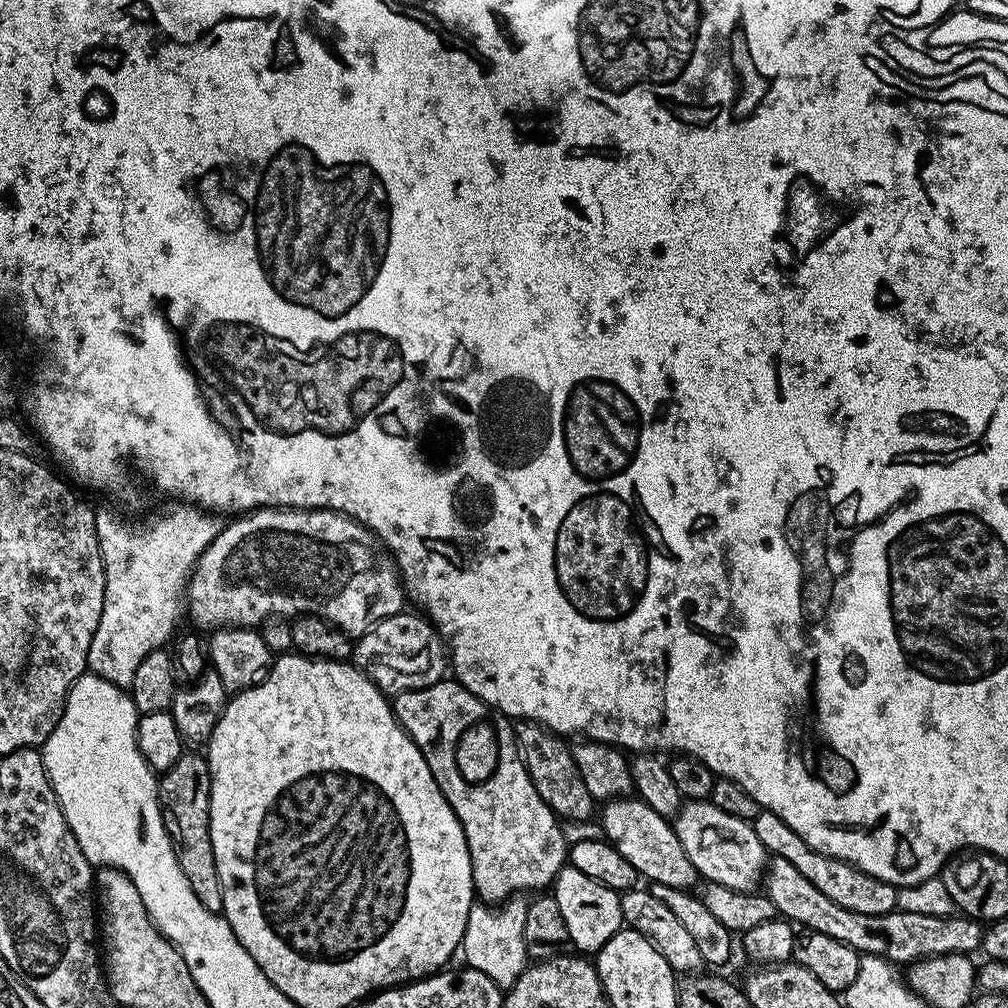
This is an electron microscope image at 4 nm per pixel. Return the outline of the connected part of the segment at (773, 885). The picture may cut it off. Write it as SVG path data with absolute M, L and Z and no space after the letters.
M772 856L769 859L764 870L762 891L770 898L770 902L774 902L777 913L793 925L801 929L818 930L818 934L827 934L829 938L834 938L837 942L842 942L865 956L880 956L886 962L892 963L893 960L896 964L904 964L903 966L911 965L917 960L924 960L928 956L945 956L946 954L967 956L975 953L975 948L977 951L984 939L984 928L981 921L963 914L935 916L934 914L918 914L899 910L886 914L858 914L858 910L846 910L846 906L838 906L834 898L826 898L826 894L822 894L822 890L818 890L818 886L814 886L810 878L802 878L798 869L781 856Z

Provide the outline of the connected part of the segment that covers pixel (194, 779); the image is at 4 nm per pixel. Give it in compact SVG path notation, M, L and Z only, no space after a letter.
M185 751L178 762L174 762L174 766L159 777L160 813L172 843L174 858L178 858L182 874L186 874L186 882L190 882L190 890L194 890L198 902L202 902L206 910L223 913L222 882L214 862L214 842L210 838L212 775L207 755L200 753L199 756L196 752L199 751Z

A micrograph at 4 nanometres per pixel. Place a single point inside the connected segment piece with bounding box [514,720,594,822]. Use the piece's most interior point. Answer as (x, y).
(547, 755)

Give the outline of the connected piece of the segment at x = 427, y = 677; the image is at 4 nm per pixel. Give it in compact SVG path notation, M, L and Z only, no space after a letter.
M405 610L380 620L355 641L352 650L351 663L363 670L389 698L395 698L402 692L429 688L446 676L445 641L431 620L411 611Z

